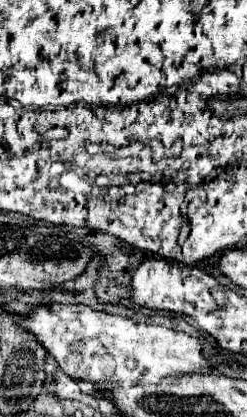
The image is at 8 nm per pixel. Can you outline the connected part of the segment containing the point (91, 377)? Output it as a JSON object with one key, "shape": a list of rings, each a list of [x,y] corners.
{"shape":[[[53,303],[53,305],[49,305],[49,307],[41,307],[41,309],[37,309],[37,311],[31,311],[31,317],[29,317],[27,321],[23,321],[23,325],[25,325],[25,329],[31,331],[31,333],[35,335],[35,339],[57,359],[59,367],[61,367],[71,379],[75,379],[75,381],[87,381],[87,383],[99,383],[99,381],[103,381],[103,383],[119,383],[119,385],[139,385],[139,381],[143,381],[143,383],[155,383],[155,381],[161,381],[163,377],[183,377],[183,375],[187,375],[187,373],[211,373],[211,371],[215,369],[215,365],[199,351],[199,339],[197,339],[197,337],[191,337],[191,335],[187,335],[187,333],[183,333],[183,331],[167,329],[167,327],[161,327],[161,325],[135,323],[135,321],[129,319],[129,317],[111,315],[111,313],[105,313],[105,311],[95,311],[95,309],[91,309],[89,305],[63,303],[63,305],[55,307],[55,303]]]}

